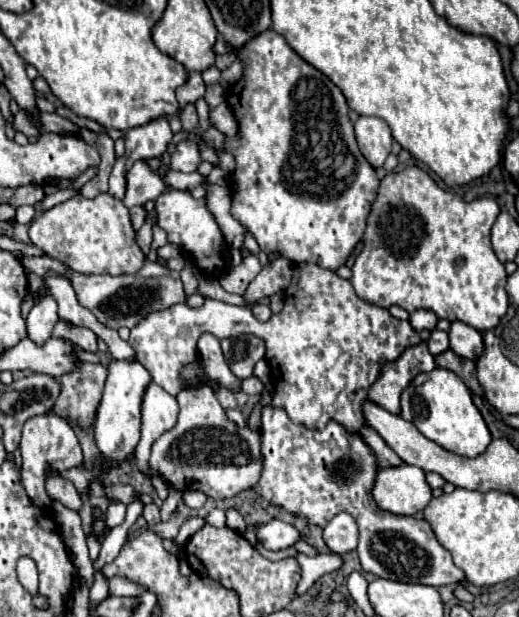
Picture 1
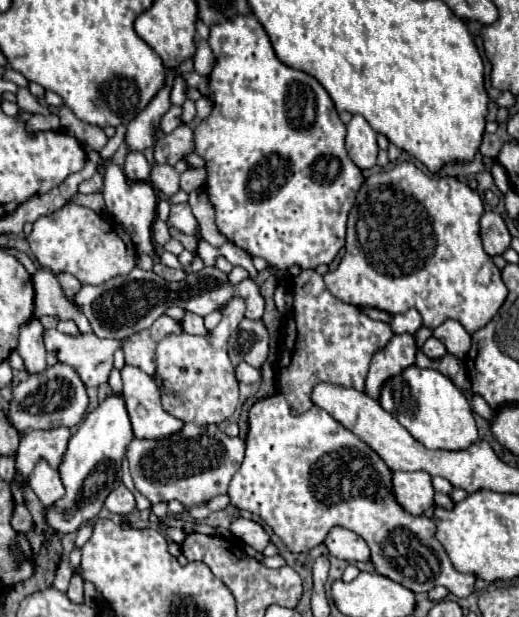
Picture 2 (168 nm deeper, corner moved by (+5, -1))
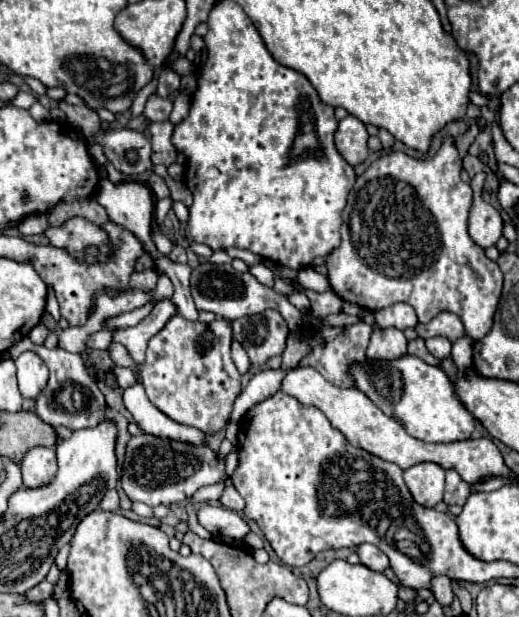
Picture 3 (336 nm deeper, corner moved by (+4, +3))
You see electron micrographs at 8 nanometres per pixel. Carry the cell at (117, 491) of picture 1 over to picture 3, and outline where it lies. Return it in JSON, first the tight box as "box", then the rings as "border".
{"box":[100,490,120,512],"border":[[[108,490],[100,502],[102,510],[110,510],[110,512],[118,512],[120,510],[120,496],[118,490]]]}

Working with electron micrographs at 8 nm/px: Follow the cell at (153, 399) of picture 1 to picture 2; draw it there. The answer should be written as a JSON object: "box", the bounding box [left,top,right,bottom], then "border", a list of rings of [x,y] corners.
{"box":[121,366,183,438],"border":[[[125,366],[121,370],[121,378],[123,378],[123,400],[125,400],[125,406],[127,406],[129,418],[131,418],[135,438],[165,438],[165,436],[171,436],[171,434],[177,434],[177,432],[183,430],[183,422],[177,420],[175,416],[169,416],[161,408],[159,388],[153,384],[151,376],[141,372],[139,368]]]}

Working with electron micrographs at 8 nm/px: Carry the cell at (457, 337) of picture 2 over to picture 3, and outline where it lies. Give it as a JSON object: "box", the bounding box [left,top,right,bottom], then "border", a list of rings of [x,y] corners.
{"box":[416,312,466,342],"border":[[[440,312],[434,320],[430,320],[428,324],[418,324],[416,332],[420,338],[432,338],[432,336],[444,336],[450,342],[456,342],[460,338],[466,336],[464,324],[458,316],[454,316],[452,312]]]}

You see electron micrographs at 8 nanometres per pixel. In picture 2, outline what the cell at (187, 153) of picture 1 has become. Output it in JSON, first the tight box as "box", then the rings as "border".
{"box":[149,164,179,196],"border":[[[155,164],[153,170],[151,170],[149,180],[165,196],[173,196],[173,194],[179,192],[179,174],[169,164]]]}

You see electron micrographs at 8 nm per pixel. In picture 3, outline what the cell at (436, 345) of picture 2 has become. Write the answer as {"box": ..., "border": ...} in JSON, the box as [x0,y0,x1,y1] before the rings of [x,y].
{"box":[426,336,452,360],"border":[[[444,336],[428,338],[428,340],[426,340],[426,346],[428,346],[430,354],[432,354],[432,356],[436,356],[436,358],[440,358],[440,360],[448,358],[448,356],[450,356],[450,350],[452,350],[452,342],[450,342],[450,340],[446,340]]]}

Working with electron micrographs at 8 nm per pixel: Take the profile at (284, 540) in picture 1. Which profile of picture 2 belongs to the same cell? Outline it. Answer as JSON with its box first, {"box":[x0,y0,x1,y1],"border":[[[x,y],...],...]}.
{"box":[229,518,269,552],"border":[[[233,518],[229,532],[233,536],[237,536],[239,540],[243,540],[245,544],[249,544],[251,548],[255,548],[257,552],[263,552],[263,548],[269,544],[269,536],[267,532],[253,520],[245,520],[245,518]]]}

